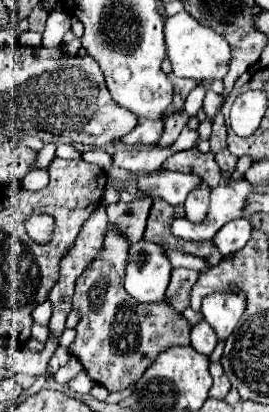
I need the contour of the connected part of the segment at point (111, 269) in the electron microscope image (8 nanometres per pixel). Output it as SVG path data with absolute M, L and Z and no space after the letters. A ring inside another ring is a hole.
M109 225L103 237L103 247L99 249L99 255L89 263L89 267L83 271L83 275L77 279L75 295L73 295L73 309L79 311L81 319L77 323L77 337L69 347L69 353L79 357L87 375L105 385L109 391L121 391L135 383L143 371L155 361L159 353L165 349L171 349L175 345L189 345L189 333L191 327L187 319L171 309L167 303L139 303L123 289L123 265L127 263L127 251L129 251L129 239L115 227Z

